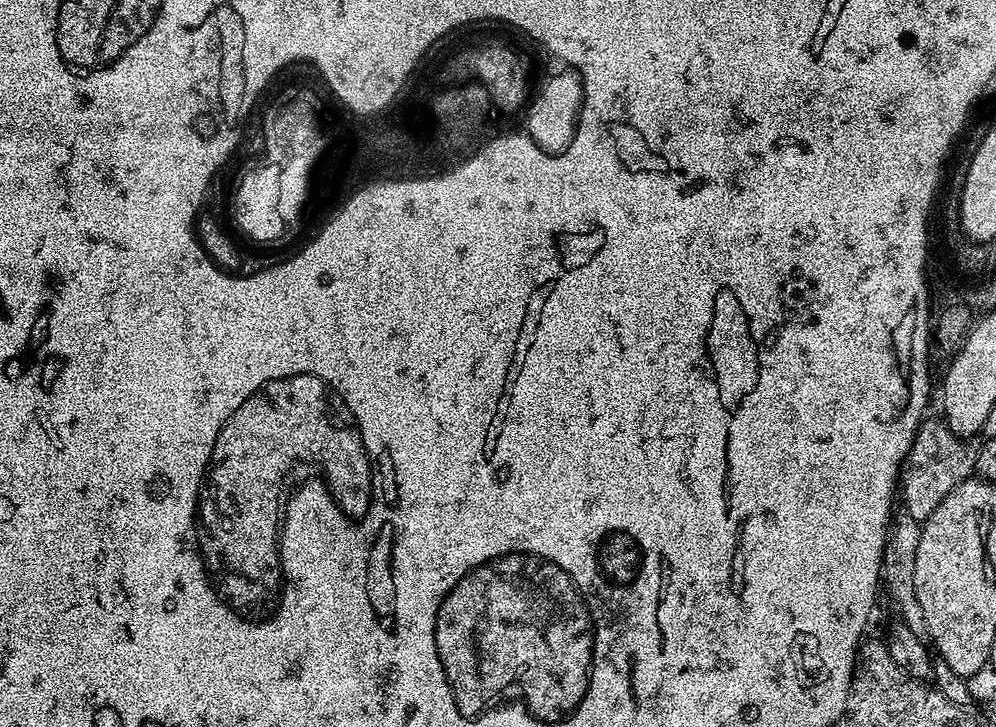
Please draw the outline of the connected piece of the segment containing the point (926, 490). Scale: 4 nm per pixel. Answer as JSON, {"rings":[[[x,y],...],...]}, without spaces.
{"rings":[[[943,419],[921,420],[920,429],[916,431],[898,481],[902,504],[910,512],[911,518],[919,522],[928,520],[930,514],[934,514],[934,510],[938,508],[938,502],[942,502],[942,498],[946,498],[946,494],[950,494],[954,486],[958,486],[975,473],[976,450],[975,443],[954,435]]]}

